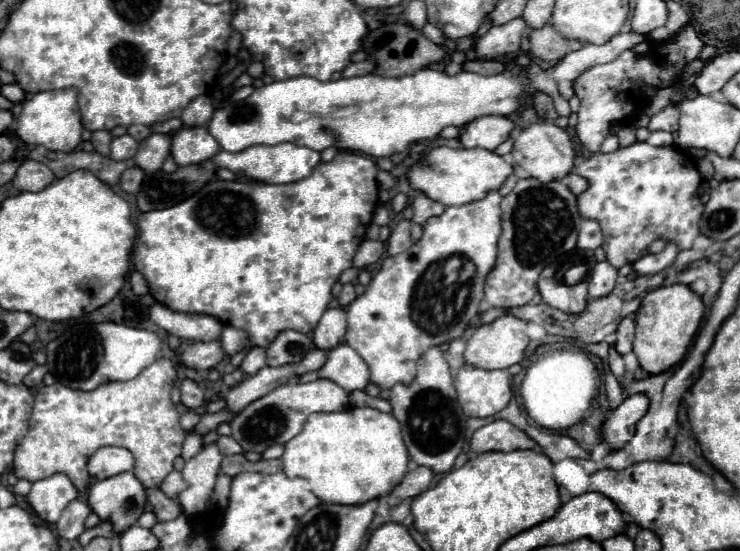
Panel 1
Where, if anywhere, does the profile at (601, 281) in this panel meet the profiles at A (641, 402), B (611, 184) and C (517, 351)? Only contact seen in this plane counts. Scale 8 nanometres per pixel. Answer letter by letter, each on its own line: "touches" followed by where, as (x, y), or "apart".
A: apart
B: touches (611, 264)
C: apart

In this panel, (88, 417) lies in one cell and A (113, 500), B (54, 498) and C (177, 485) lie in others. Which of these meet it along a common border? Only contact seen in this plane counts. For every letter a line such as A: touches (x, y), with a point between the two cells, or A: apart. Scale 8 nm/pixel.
A: touches (142, 483)
B: touches (64, 474)
C: touches (165, 477)

